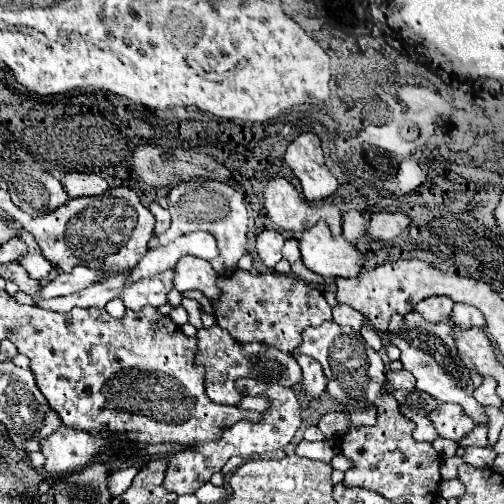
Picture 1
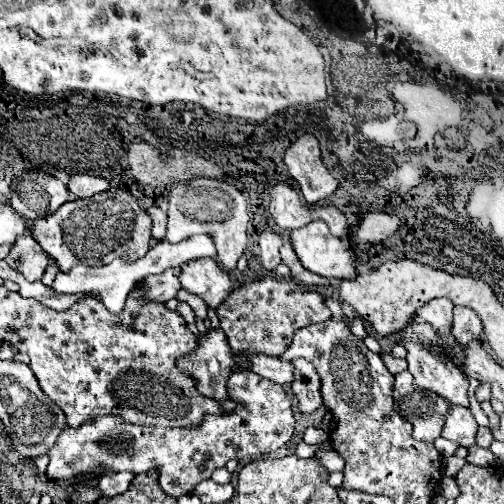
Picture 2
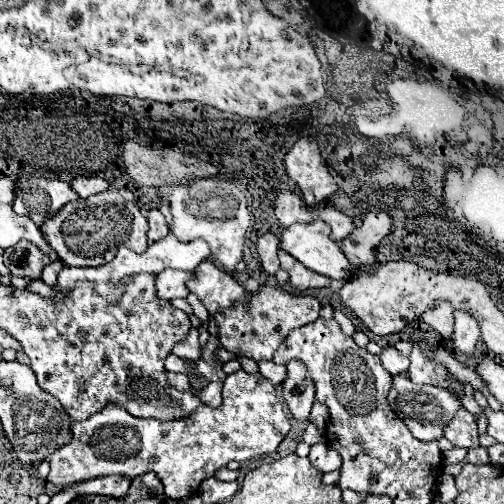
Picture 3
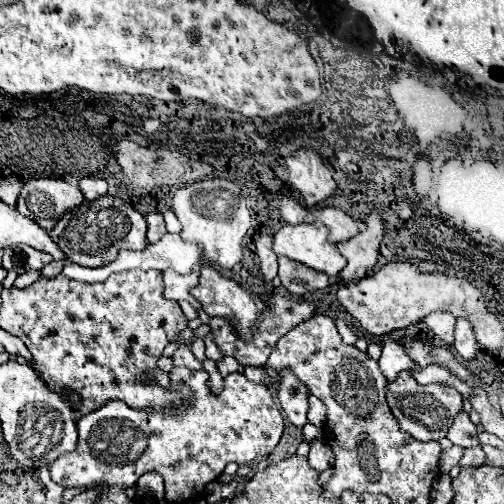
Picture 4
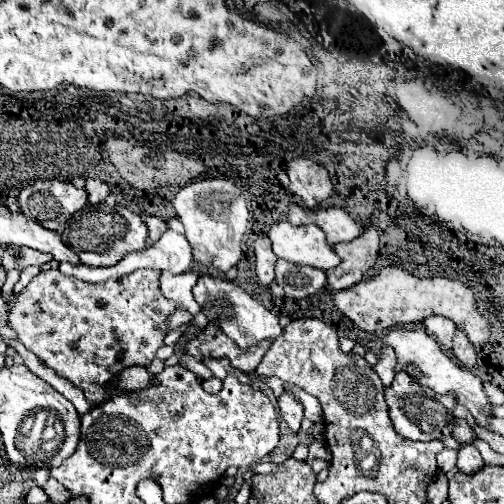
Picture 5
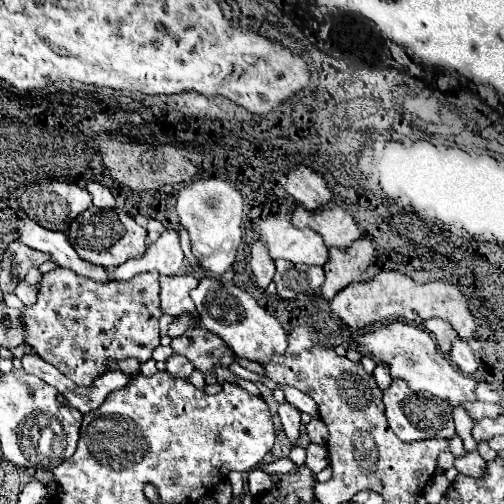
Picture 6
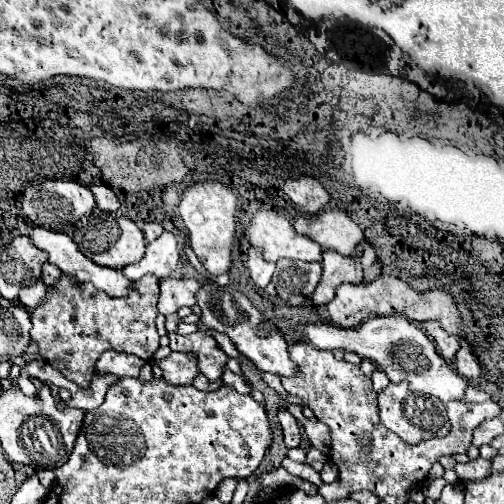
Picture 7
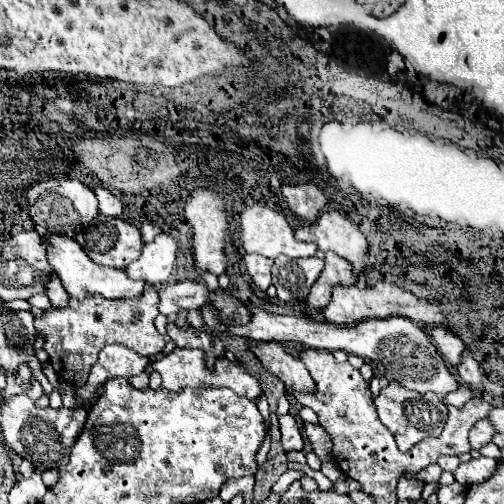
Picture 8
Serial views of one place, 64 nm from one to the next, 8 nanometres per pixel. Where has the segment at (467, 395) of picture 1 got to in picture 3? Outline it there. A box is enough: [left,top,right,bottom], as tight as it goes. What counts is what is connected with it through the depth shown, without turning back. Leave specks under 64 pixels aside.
[408,348,452,388]

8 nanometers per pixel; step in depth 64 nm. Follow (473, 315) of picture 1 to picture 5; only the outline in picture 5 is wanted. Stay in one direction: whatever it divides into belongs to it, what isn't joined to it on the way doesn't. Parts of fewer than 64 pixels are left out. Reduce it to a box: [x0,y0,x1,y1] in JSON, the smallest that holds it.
[452,330,476,370]

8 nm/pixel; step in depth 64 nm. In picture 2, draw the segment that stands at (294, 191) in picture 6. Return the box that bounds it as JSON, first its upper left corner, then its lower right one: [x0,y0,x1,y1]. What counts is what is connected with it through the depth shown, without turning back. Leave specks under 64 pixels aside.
[284,134,338,204]

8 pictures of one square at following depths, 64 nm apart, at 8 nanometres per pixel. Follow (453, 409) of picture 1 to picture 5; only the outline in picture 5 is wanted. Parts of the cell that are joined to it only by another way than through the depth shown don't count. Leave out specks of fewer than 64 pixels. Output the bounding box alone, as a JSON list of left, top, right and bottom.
[452,422,476,444]

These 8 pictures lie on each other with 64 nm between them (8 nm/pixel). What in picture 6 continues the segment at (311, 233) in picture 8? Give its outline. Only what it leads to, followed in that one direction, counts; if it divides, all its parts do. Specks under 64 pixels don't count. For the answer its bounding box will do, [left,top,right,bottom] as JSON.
[292,206,362,250]

